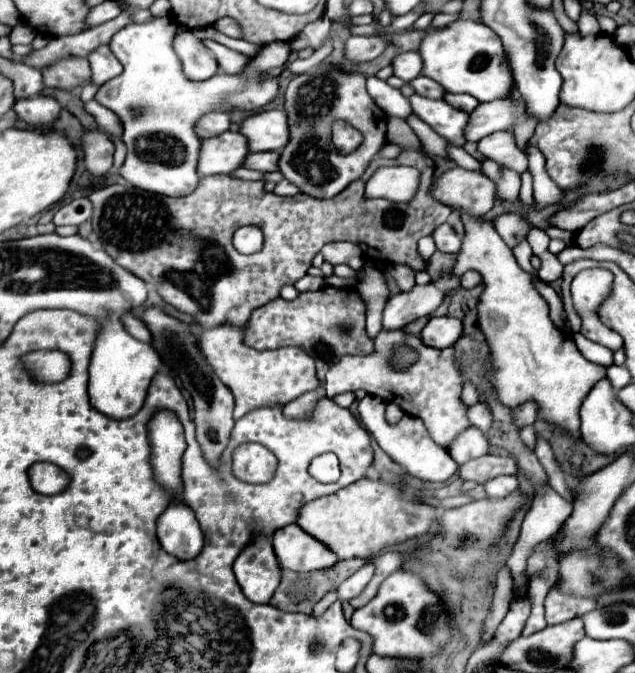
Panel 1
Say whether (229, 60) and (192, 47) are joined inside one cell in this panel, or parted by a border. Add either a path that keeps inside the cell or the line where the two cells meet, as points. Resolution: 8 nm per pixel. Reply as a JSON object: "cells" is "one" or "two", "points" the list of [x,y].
{"cells":"two","points":[[202,41],[202,44],[206,46],[206,48],[208,48],[208,50],[214,55],[214,58],[218,63],[219,73]]}

